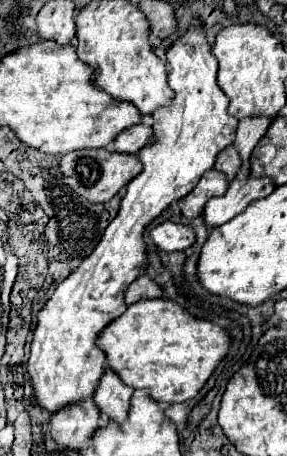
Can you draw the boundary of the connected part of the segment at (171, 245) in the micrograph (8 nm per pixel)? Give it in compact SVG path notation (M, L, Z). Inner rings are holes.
M162 222L162 224L154 226L150 230L150 238L160 250L166 250L166 252L186 250L196 240L194 230L190 226L182 226L182 224L174 224L174 222Z

